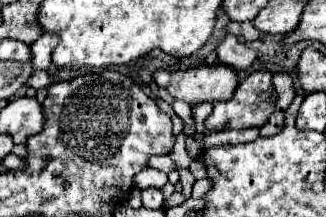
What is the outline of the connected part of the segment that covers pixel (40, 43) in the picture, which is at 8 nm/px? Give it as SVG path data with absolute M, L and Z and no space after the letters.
M44 33L34 45L32 45L32 63L34 63L34 71L48 71L52 67L50 61L50 53L52 49L58 45L58 37L56 35L48 35Z

